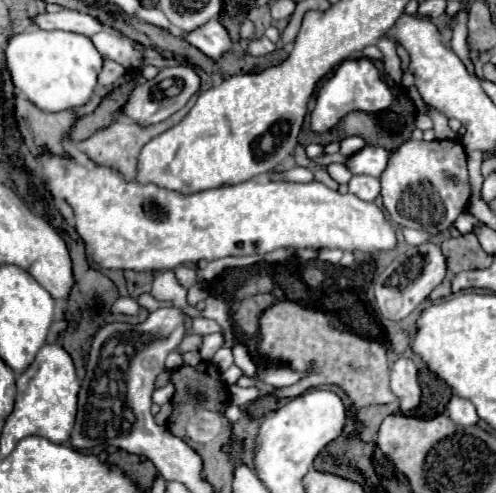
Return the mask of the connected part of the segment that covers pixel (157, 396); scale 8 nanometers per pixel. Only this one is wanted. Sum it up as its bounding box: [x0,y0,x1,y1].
[152,383,174,405]

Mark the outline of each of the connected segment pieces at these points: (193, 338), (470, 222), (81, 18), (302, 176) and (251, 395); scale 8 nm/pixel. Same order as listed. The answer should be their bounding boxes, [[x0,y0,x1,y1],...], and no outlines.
[[178,333,202,353],[456,211,478,233],[36,9,102,35],[270,167,314,183],[228,385,258,406]]

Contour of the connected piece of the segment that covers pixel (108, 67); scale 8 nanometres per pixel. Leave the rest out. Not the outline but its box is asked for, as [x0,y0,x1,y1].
[98,59,126,87]

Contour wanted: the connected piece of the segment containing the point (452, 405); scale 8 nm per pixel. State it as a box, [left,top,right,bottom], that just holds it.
[446,395,480,425]

